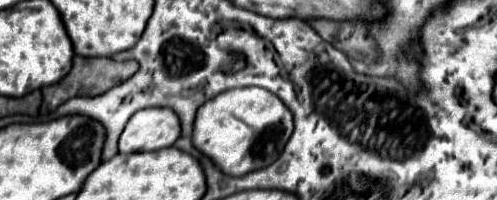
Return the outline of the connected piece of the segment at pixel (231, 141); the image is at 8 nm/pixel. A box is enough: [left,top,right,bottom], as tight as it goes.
[193,87,293,175]

